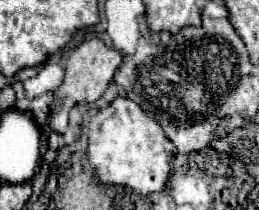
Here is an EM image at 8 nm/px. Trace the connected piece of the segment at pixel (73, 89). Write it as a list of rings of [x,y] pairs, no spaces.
[[[99,38],[87,40],[87,42],[77,46],[77,50],[67,58],[63,82],[61,82],[61,86],[53,94],[49,126],[57,134],[65,134],[65,130],[67,130],[67,116],[69,116],[69,110],[73,106],[77,106],[77,104],[91,104],[105,92],[105,88],[109,86],[109,82],[111,82],[115,70],[119,68],[121,60],[123,60],[123,56],[117,50],[107,48],[103,44],[103,40],[99,40]]]

